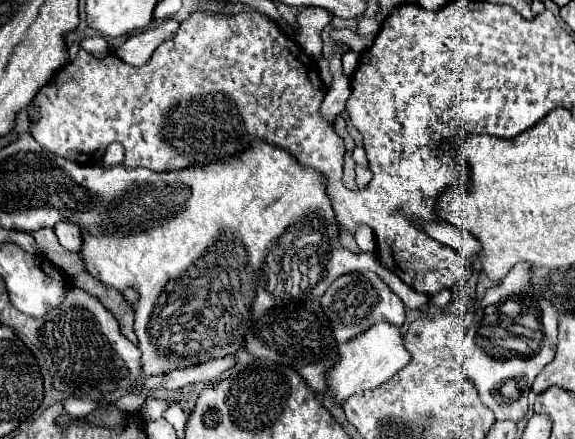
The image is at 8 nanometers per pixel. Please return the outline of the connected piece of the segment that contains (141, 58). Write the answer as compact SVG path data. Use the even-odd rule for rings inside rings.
M174 18L164 20L156 28L146 28L142 32L130 36L120 48L116 48L114 54L132 66L142 66L152 56L152 50L156 50L158 44L162 44L166 38L170 38L178 30L178 26L180 26L180 22Z

